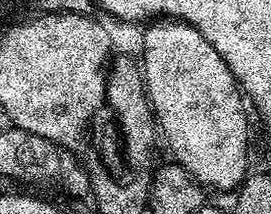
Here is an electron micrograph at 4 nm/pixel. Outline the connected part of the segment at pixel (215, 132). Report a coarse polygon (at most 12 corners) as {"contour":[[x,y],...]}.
{"contour":[[180,19],[142,39],[172,160],[206,190],[247,176],[249,121],[225,60]]}

